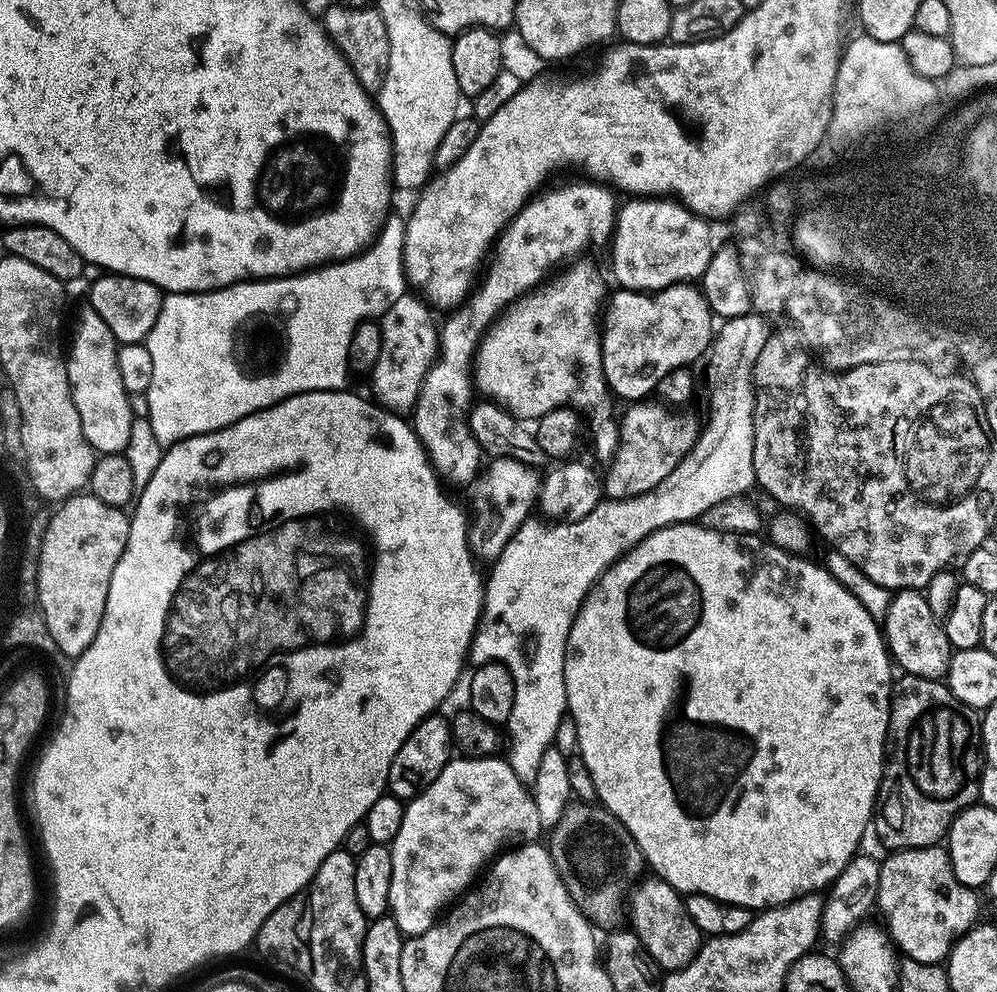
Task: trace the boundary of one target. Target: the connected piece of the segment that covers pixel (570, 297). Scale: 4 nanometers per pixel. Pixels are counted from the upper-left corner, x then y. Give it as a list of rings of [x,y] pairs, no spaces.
[[[580,268],[572,269],[550,288],[546,286],[530,292],[511,305],[485,333],[476,352],[474,382],[479,391],[481,388],[485,392],[484,396],[489,401],[503,406],[524,422],[535,422],[550,410],[559,408],[592,412],[592,444],[596,447],[596,456],[604,462],[611,462],[619,449],[621,421],[612,405],[614,397],[602,366],[598,313],[605,299],[603,296],[603,282],[594,273],[583,272]]]

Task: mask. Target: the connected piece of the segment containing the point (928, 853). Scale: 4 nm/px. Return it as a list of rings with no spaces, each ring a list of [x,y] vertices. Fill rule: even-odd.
[[[947,847],[902,848],[888,854],[880,864],[876,904],[884,915],[883,927],[893,945],[918,962],[947,961],[952,945],[977,923],[980,900],[976,896],[973,889],[954,878]]]

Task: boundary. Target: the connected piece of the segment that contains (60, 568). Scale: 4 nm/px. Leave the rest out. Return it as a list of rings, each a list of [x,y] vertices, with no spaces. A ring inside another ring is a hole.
[[[91,494],[71,495],[58,508],[60,509],[49,518],[48,524],[46,520],[42,528],[41,556],[37,564],[37,598],[46,630],[56,644],[56,652],[75,658],[82,655],[86,646],[90,646],[98,634],[98,626],[106,610],[110,578],[114,574],[114,566],[118,566],[118,558],[122,558],[126,550],[130,516],[123,507],[107,505]]]

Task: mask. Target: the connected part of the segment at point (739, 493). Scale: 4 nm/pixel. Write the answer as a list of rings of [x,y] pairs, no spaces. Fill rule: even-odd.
[[[745,314],[742,316],[729,316],[723,321],[724,324],[715,329],[714,339],[706,353],[706,361],[708,360],[708,425],[699,429],[696,444],[686,454],[686,458],[682,458],[682,462],[678,462],[678,466],[674,466],[674,470],[670,470],[670,474],[666,474],[666,478],[654,490],[650,490],[641,496],[630,497],[627,500],[609,500],[601,499],[600,504],[594,510],[590,510],[590,514],[586,514],[586,518],[581,520],[569,520],[567,522],[549,522],[547,519],[536,520],[529,518],[521,525],[520,529],[506,542],[505,549],[502,550],[499,557],[494,560],[491,565],[492,573],[487,573],[486,589],[484,592],[484,611],[480,615],[480,627],[477,629],[476,637],[472,640],[470,649],[471,659],[476,662],[495,662],[506,666],[506,670],[510,670],[510,674],[514,678],[514,710],[510,710],[510,718],[506,725],[508,731],[508,753],[506,759],[508,764],[514,770],[514,774],[518,774],[518,778],[523,784],[532,786],[535,782],[535,775],[538,774],[538,766],[541,765],[542,754],[546,750],[553,747],[552,739],[558,730],[558,722],[562,722],[562,718],[568,710],[568,699],[566,698],[566,682],[564,681],[564,659],[566,658],[566,646],[570,638],[570,630],[574,626],[576,615],[580,613],[580,607],[584,605],[584,599],[588,597],[592,587],[596,585],[596,581],[600,579],[600,575],[607,568],[612,567],[624,553],[631,550],[635,544],[640,544],[652,532],[656,532],[659,528],[668,528],[672,524],[687,524],[695,521],[706,510],[710,510],[710,506],[718,506],[724,500],[734,500],[743,497],[743,492],[748,492],[754,488],[756,484],[756,475],[754,474],[754,406],[756,405],[756,390],[752,386],[752,367],[754,362],[758,362],[758,354],[762,354],[762,346],[766,346],[770,335],[768,329],[769,322],[763,315]]]

